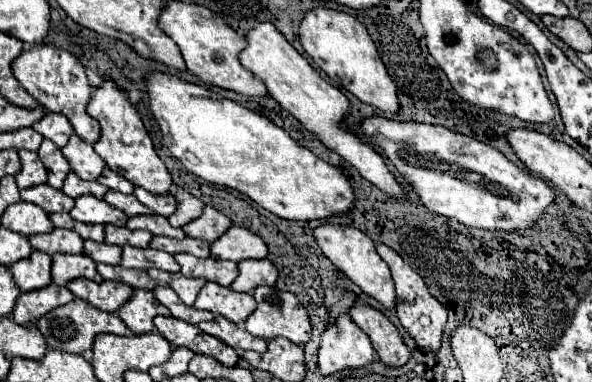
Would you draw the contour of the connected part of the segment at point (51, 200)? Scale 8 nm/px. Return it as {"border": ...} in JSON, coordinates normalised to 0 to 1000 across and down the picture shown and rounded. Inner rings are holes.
{"border":[[[66,482],[66,487],[56,487],[56,492],[35,497],[35,524],[63,534],[83,560],[86,555],[117,555],[127,534],[123,518],[110,513],[103,497],[93,497],[79,482]]]}

